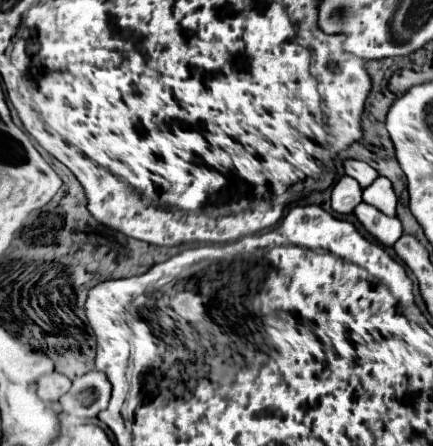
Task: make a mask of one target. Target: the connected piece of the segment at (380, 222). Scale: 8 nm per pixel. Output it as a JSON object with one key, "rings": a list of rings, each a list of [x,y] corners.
{"rings":[[[362,202],[354,208],[354,212],[356,212],[356,218],[360,220],[360,224],[384,246],[394,246],[396,240],[404,234],[398,218],[390,218],[370,204]]]}

